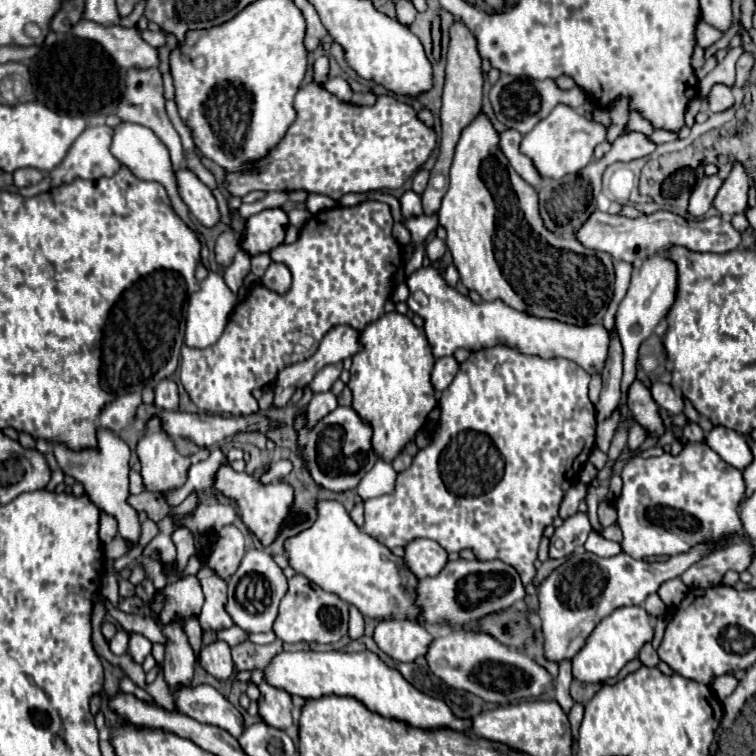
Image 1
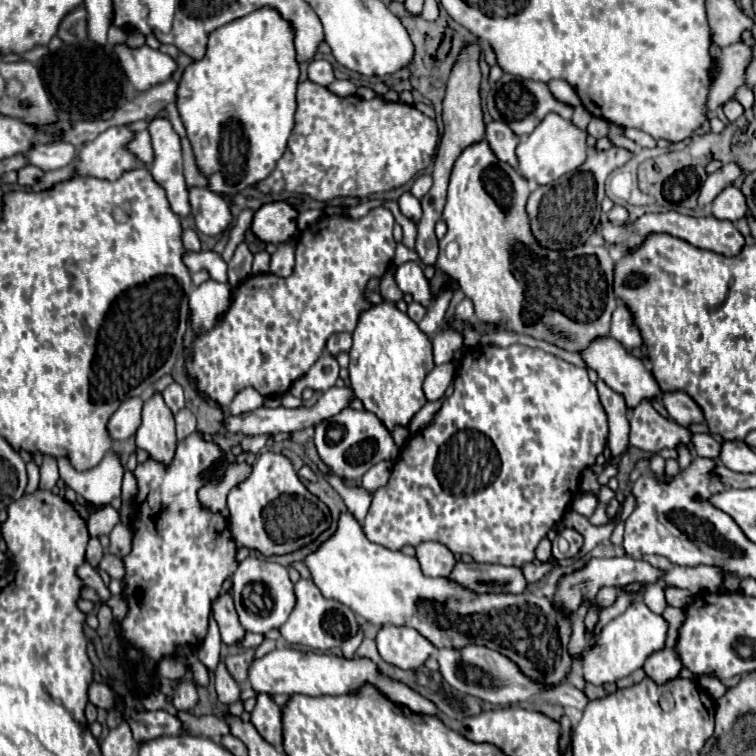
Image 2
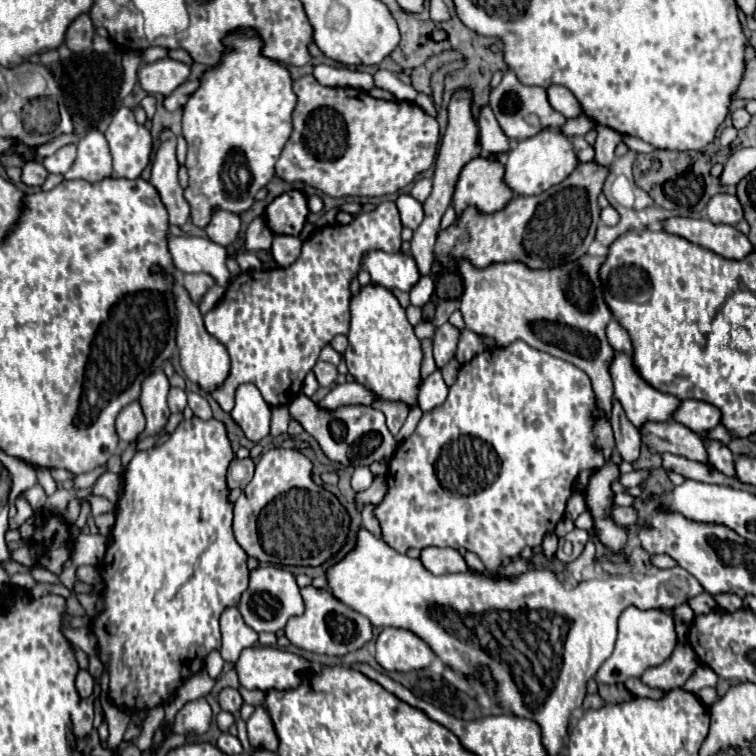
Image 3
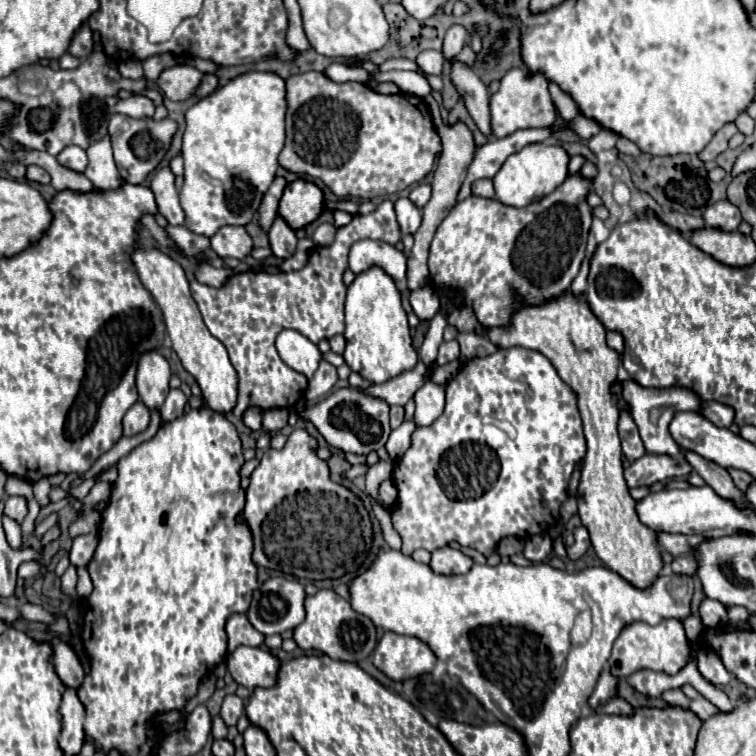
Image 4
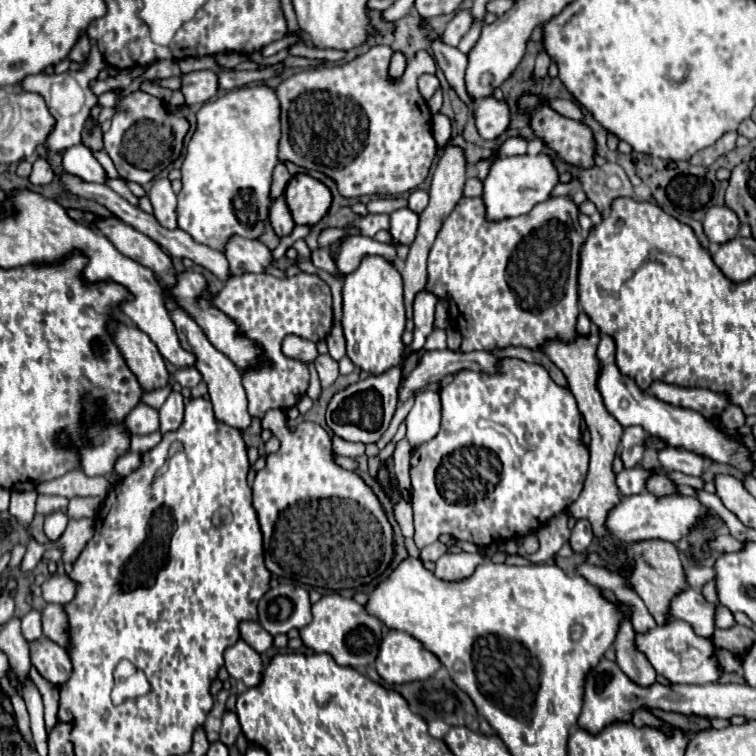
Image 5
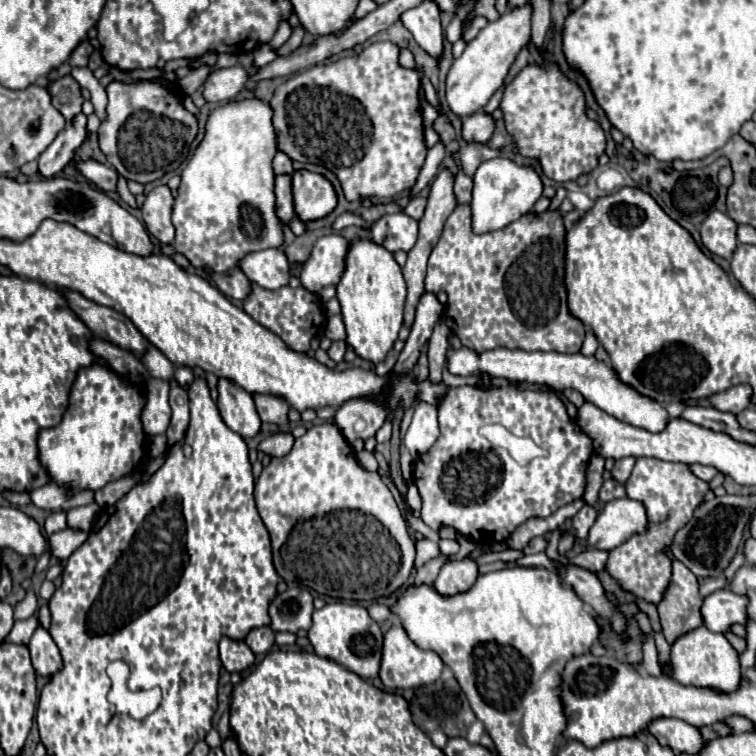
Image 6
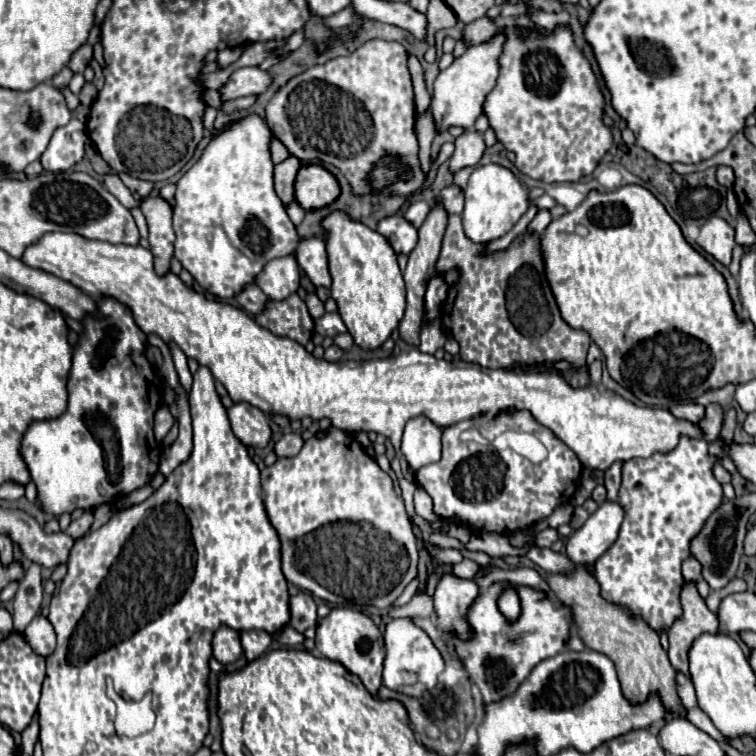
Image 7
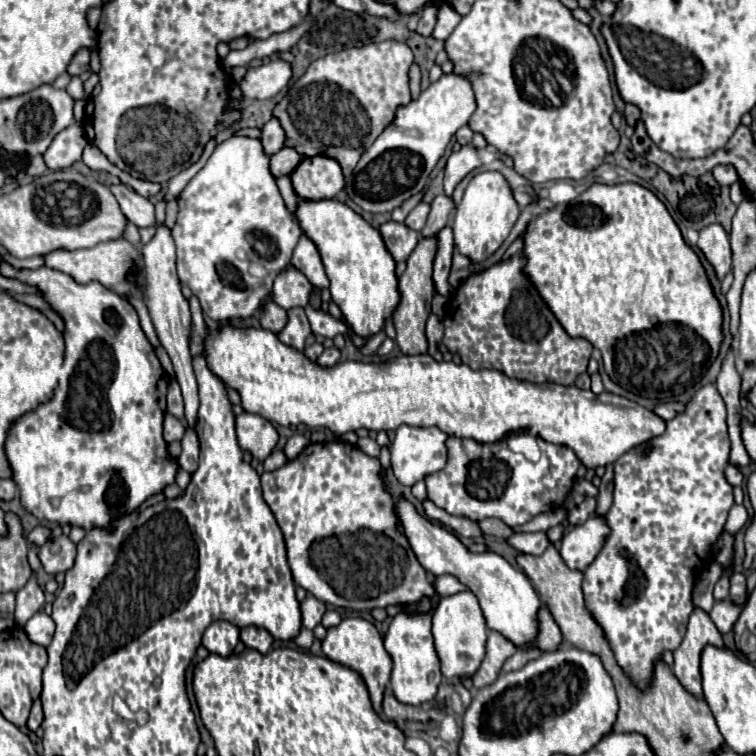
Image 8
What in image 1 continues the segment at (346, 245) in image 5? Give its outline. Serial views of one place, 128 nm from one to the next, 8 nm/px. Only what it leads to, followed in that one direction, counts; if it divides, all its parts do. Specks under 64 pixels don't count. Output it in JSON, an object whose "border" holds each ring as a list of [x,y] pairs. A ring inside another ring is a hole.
{"border":[[[432,266],[412,272],[406,278],[406,284],[410,288],[408,306],[414,314],[424,318],[424,330],[436,358],[452,356],[454,350],[458,348],[480,350],[480,348],[502,344],[502,346],[518,348],[524,354],[536,354],[542,358],[552,358],[552,356],[568,358],[578,366],[582,366],[588,374],[602,374],[604,370],[610,336],[602,324],[570,326],[548,318],[536,318],[506,306],[502,300],[474,304],[470,298],[450,288],[440,276],[440,272]]]}

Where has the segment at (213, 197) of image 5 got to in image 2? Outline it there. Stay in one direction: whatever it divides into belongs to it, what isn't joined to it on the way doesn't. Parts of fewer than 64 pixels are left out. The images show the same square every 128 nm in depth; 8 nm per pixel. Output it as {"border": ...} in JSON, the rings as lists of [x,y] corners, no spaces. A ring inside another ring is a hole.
{"border":[[[260,8],[210,34],[206,56],[184,70],[176,100],[210,192],[234,198],[274,170],[294,128],[298,76],[294,30],[272,8]]]}

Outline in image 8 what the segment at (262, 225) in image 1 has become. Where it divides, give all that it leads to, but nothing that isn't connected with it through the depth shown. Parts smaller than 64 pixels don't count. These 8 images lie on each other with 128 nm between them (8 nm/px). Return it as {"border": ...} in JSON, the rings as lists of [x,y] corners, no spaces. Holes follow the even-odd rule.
{"border":[[[308,156],[290,176],[296,194],[304,200],[334,198],[344,188],[344,174],[330,156]]]}

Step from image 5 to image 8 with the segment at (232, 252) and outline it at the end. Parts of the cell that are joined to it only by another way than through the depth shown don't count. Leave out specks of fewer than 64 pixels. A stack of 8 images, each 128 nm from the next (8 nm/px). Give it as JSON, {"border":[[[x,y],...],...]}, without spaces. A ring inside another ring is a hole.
{"border":[[[290,266],[274,280],[272,300],[280,304],[284,310],[292,310],[298,306],[304,308],[308,304],[310,292],[312,292],[312,284],[308,282],[308,278]]]}

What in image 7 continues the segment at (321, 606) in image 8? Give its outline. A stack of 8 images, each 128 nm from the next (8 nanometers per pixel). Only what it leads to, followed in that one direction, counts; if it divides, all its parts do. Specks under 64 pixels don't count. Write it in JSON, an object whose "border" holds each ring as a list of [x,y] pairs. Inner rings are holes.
{"border":[[[300,592],[296,596],[290,598],[290,612],[292,612],[292,620],[290,626],[296,628],[298,632],[308,630],[310,626],[316,624],[318,614],[316,614],[316,602],[312,598],[310,592]]]}

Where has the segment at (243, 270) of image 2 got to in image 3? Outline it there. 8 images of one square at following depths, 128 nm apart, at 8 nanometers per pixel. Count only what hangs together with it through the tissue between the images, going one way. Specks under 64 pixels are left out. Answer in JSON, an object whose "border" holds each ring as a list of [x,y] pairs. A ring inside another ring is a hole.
{"border":[[[258,216],[250,222],[246,230],[246,250],[248,252],[258,252],[258,250],[270,250],[272,246],[274,232],[268,228],[266,218]]]}

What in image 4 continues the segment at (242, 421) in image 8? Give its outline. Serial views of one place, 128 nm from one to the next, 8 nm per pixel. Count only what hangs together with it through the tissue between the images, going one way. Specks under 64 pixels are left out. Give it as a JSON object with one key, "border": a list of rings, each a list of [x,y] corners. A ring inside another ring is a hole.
{"border":[[[144,246],[134,248],[130,252],[130,260],[140,276],[140,282],[144,284],[144,288],[152,294],[152,298],[160,306],[164,324],[166,324],[166,332],[172,340],[172,350],[180,356],[184,368],[196,378],[206,404],[220,414],[230,414],[232,408],[236,406],[238,374],[228,358],[224,344],[218,338],[214,338],[208,332],[206,324],[202,322],[196,302],[190,296],[188,280],[186,280],[182,266],[170,254],[166,254],[158,248],[144,248]]]}

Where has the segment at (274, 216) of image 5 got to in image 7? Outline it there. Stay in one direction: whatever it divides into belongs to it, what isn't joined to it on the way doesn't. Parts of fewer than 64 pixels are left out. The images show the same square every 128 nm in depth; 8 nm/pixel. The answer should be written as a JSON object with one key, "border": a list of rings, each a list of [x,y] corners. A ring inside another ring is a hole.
{"border":[[[288,156],[288,160],[274,166],[274,186],[276,194],[284,204],[288,204],[294,198],[294,178],[298,174],[298,168],[302,166],[296,156]]]}

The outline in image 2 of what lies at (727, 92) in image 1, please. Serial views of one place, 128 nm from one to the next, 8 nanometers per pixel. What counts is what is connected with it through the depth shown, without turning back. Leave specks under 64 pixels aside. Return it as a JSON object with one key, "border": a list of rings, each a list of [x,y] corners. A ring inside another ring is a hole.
{"border":[[[730,100],[730,102],[724,104],[724,114],[726,114],[726,118],[730,122],[734,122],[736,118],[740,118],[742,112],[744,112],[744,108],[742,108],[742,104],[738,100]]]}

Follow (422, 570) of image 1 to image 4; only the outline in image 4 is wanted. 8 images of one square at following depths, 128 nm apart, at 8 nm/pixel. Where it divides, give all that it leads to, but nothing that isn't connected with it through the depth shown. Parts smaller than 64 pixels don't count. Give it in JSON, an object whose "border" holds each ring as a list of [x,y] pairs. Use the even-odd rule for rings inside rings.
{"border":[[[446,546],[446,548],[432,552],[430,568],[436,574],[466,574],[472,568],[472,564],[474,564],[474,560],[470,556]]]}

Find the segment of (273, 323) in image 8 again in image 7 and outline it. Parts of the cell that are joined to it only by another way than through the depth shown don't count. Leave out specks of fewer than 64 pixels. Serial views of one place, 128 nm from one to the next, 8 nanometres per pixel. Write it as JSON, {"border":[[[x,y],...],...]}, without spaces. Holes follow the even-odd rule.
{"border":[[[254,284],[246,286],[236,300],[238,300],[240,308],[244,308],[246,312],[250,312],[254,316],[260,314],[260,312],[264,312],[264,308],[268,304],[268,296],[258,286],[254,286]]]}

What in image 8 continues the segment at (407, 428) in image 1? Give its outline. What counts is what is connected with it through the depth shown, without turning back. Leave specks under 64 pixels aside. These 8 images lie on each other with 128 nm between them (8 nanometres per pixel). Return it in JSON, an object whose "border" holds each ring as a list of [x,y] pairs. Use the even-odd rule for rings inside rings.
{"border":[[[298,200],[294,212],[302,232],[316,244],[326,276],[330,280],[332,300],[340,306],[348,324],[358,336],[374,336],[384,330],[384,320],[398,306],[396,262],[384,246],[380,232],[370,226],[360,214],[340,200]]]}

